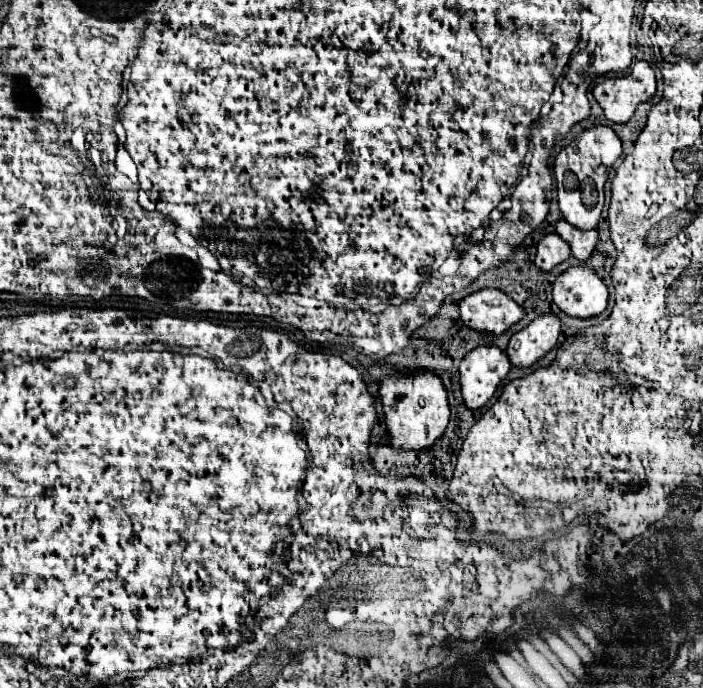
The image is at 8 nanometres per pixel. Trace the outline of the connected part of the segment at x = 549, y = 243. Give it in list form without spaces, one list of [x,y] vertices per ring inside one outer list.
[[[549,232],[545,234],[539,242],[537,242],[537,256],[535,256],[535,264],[541,270],[551,270],[553,266],[557,266],[559,262],[567,260],[571,254],[571,248],[565,240],[561,240],[561,236],[557,236],[557,232]]]

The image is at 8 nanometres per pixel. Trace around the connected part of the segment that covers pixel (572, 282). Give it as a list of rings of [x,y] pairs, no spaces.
[[[589,264],[567,268],[553,282],[553,302],[569,316],[591,318],[607,308],[609,288]]]

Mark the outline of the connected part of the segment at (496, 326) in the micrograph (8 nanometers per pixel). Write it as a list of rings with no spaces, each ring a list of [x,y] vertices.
[[[481,288],[467,294],[459,300],[459,312],[465,326],[491,334],[503,334],[523,316],[523,308],[497,288]]]

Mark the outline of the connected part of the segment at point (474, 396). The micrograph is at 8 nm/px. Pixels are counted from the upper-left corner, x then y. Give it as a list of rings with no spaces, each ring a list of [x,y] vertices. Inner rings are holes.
[[[483,344],[471,350],[459,366],[465,406],[471,410],[483,408],[509,370],[509,356],[499,346]]]

